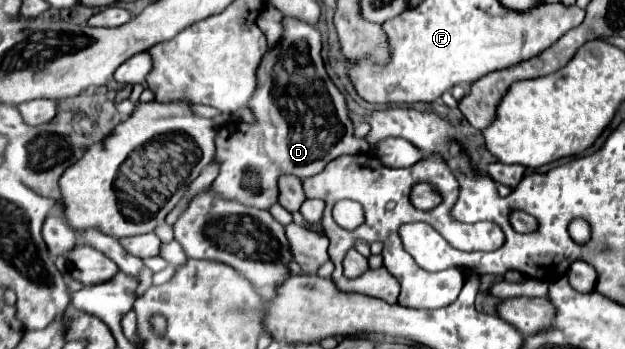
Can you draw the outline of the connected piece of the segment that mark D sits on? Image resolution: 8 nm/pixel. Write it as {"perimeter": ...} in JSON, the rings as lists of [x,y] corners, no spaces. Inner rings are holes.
{"perimeter":[[[284,18],[284,26],[286,26],[284,42],[268,50],[258,68],[258,86],[248,102],[248,110],[252,112],[254,120],[224,124],[214,138],[216,142],[214,162],[220,166],[220,172],[210,188],[216,194],[220,194],[224,200],[240,202],[244,206],[260,208],[260,210],[270,210],[278,202],[280,176],[292,174],[300,180],[306,180],[310,176],[320,174],[328,166],[328,162],[336,160],[338,156],[344,156],[344,154],[356,156],[356,154],[366,154],[370,150],[366,138],[354,136],[354,122],[350,118],[346,98],[330,80],[324,68],[324,60],[320,54],[322,52],[320,32],[304,22],[296,22],[294,18]]]}

